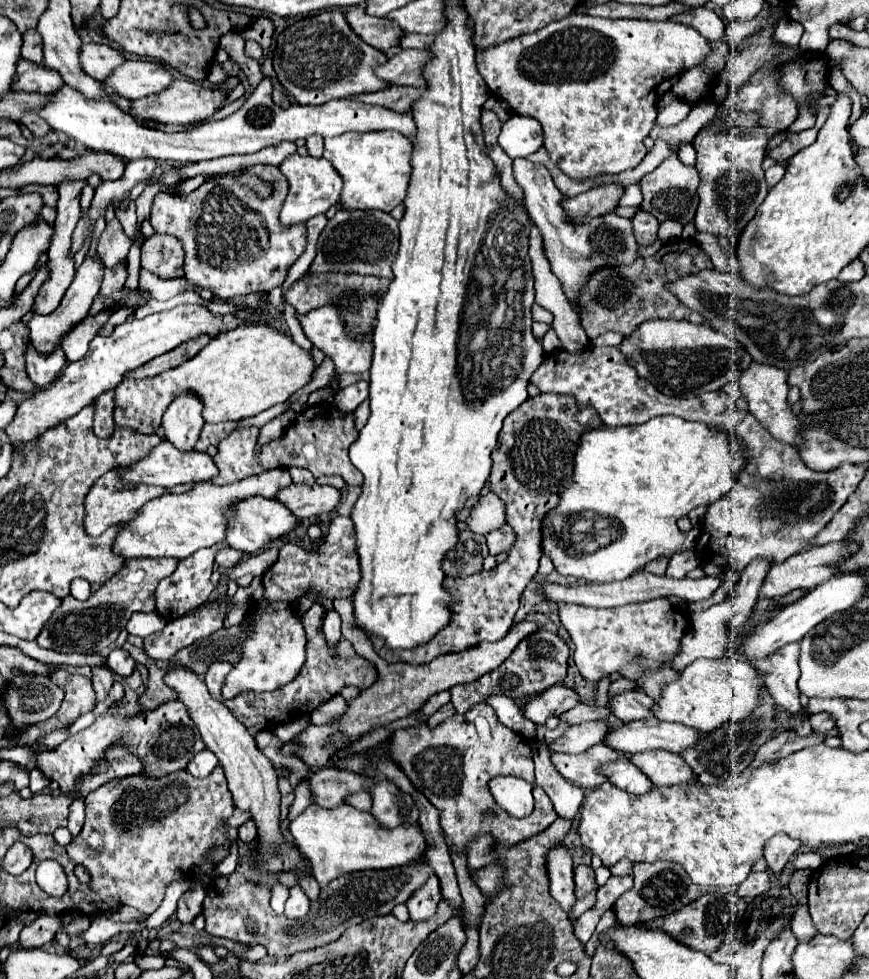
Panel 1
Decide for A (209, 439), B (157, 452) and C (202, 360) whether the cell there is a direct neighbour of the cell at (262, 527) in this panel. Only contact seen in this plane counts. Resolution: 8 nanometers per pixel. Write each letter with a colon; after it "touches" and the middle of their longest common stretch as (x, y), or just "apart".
A: apart
B: apart
C: apart

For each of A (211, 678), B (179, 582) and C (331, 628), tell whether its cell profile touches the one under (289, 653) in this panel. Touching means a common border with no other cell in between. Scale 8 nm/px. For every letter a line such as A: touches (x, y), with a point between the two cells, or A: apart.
A: touches (223, 681)
B: apart
C: apart

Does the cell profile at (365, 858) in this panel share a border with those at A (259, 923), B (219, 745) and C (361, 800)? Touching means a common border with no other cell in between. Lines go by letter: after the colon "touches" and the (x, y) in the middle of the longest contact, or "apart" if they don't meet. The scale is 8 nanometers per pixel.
A: touches (372, 869)
B: touches (300, 853)
C: touches (356, 807)

